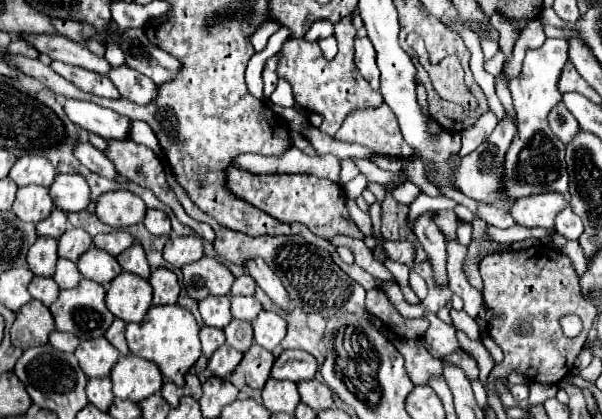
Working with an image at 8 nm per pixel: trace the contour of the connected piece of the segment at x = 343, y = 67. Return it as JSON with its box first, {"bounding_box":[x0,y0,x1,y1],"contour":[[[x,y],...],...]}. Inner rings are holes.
{"bounding_box":[277,16,383,136],"contour":[[[347,16],[345,20],[335,24],[335,40],[339,44],[339,52],[331,62],[323,58],[321,48],[317,42],[307,40],[287,40],[281,48],[281,60],[277,74],[287,78],[293,86],[295,100],[307,110],[307,112],[319,112],[323,116],[321,132],[327,136],[335,136],[335,132],[341,128],[341,122],[345,116],[357,108],[375,108],[383,104],[381,92],[373,90],[363,76],[359,76],[359,70],[355,68],[354,44],[357,39],[357,30],[351,24],[353,16]]]}

